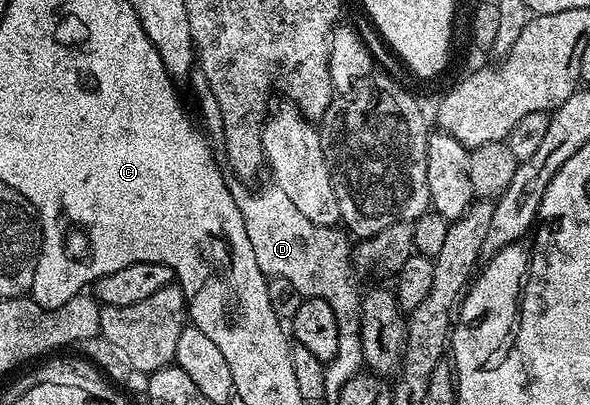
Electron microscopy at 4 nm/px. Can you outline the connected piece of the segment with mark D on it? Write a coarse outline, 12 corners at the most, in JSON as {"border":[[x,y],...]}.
{"border":[[229,179],[260,272],[336,312],[327,379],[364,366],[360,291],[342,228],[276,185]]}

